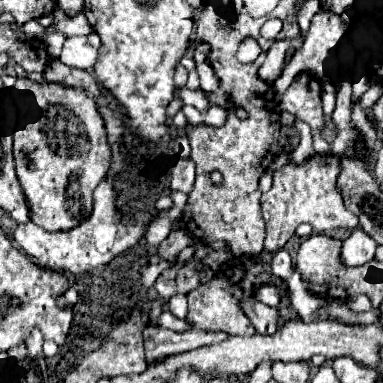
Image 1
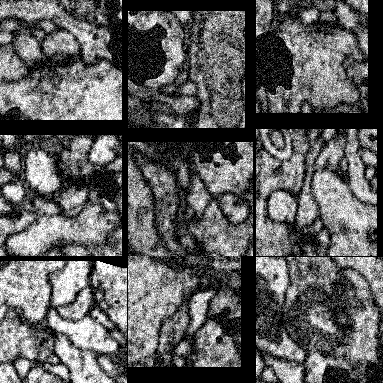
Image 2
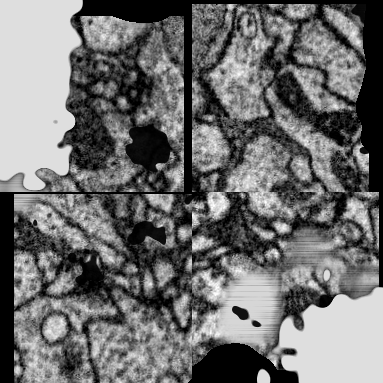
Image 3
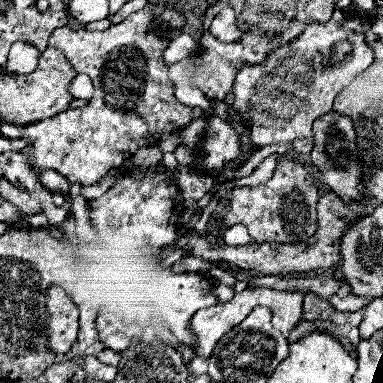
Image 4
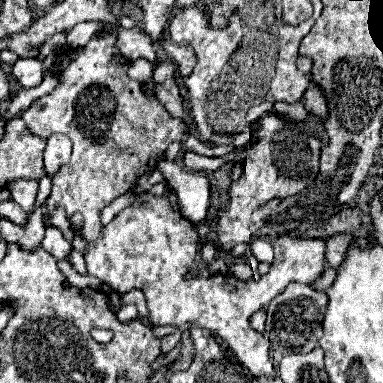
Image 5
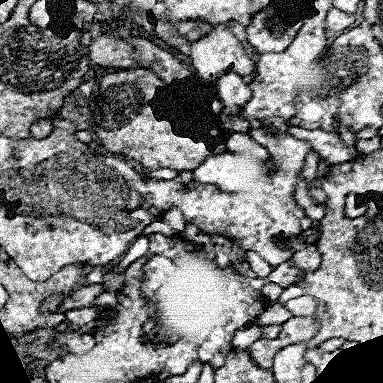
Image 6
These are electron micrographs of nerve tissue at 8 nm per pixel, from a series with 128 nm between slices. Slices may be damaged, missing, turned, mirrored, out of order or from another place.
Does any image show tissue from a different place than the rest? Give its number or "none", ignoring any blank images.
none

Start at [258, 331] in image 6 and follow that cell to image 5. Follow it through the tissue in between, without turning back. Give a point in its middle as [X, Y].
[58, 152]

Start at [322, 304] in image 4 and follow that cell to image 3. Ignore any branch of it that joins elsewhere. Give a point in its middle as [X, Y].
[356, 257]

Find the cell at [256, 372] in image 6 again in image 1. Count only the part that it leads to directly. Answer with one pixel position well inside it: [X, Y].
[62, 148]

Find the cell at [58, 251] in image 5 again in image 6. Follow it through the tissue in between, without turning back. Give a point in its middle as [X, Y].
[302, 305]

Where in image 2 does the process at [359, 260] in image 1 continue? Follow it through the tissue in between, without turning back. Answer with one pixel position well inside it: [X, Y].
[105, 150]

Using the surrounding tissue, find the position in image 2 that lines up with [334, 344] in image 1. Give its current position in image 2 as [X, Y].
[98, 237]

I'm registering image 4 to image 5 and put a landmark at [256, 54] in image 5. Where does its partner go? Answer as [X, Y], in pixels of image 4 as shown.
[289, 89]

